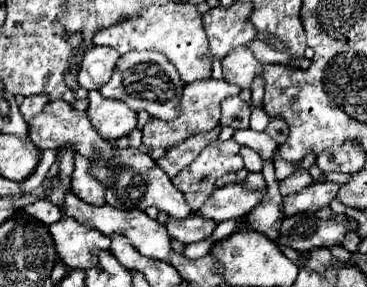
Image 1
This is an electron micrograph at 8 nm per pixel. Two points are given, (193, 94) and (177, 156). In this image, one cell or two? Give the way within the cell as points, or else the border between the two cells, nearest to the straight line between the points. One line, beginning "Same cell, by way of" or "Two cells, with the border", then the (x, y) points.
Two cells, with the border (167, 150), (177, 147), (181, 142), (194, 135), (207, 133), (219, 124)

